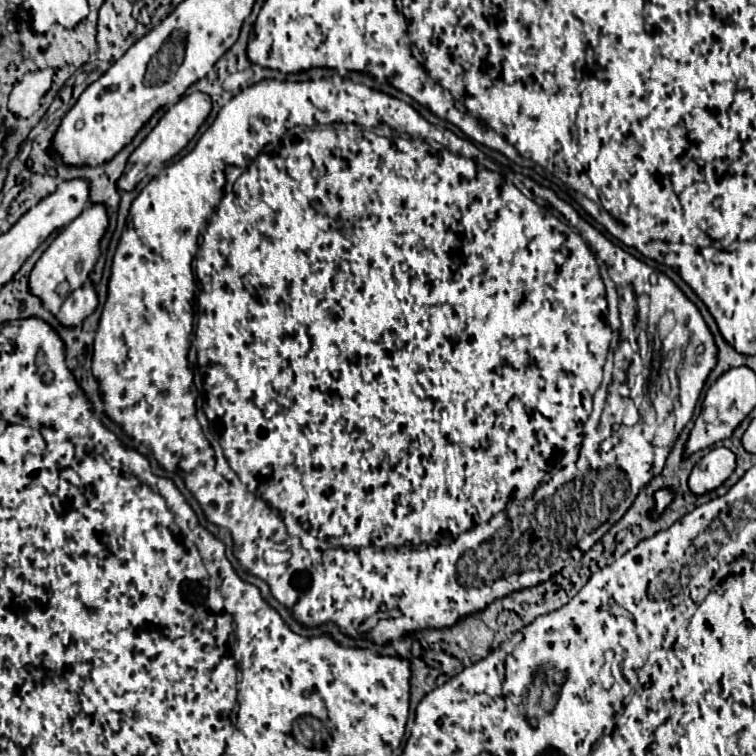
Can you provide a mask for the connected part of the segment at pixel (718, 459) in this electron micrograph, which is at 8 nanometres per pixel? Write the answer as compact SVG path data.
M725 446L713 448L701 458L701 462L689 474L689 490L693 494L705 494L719 488L735 470L735 454Z

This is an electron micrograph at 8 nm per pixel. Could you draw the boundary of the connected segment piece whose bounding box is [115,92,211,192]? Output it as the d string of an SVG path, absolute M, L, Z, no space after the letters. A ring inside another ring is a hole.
M195 92L195 94L189 94L189 96L183 96L177 104L173 104L165 116L157 122L157 126L149 132L149 136L133 150L133 154L129 156L127 160L127 168L125 172L121 174L121 178L115 182L117 190L119 192L131 192L135 190L135 186L153 170L161 168L161 164L165 164L167 160L171 160L175 154L179 154L187 142L197 134L199 126L203 124L203 120L209 116L211 112L211 100L207 94L203 92Z

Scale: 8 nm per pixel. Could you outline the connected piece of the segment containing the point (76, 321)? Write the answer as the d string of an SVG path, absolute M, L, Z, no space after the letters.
M91 282L83 284L79 290L71 292L69 298L63 302L61 310L57 312L57 320L61 326L75 328L81 326L81 322L93 314L97 308L97 294Z

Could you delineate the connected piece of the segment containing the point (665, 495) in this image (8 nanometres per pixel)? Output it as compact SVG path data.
M667 488L657 490L657 492L655 492L655 502L657 502L657 506L655 506L655 516L659 516L659 514L665 510L665 506L671 502L671 490L667 490Z

